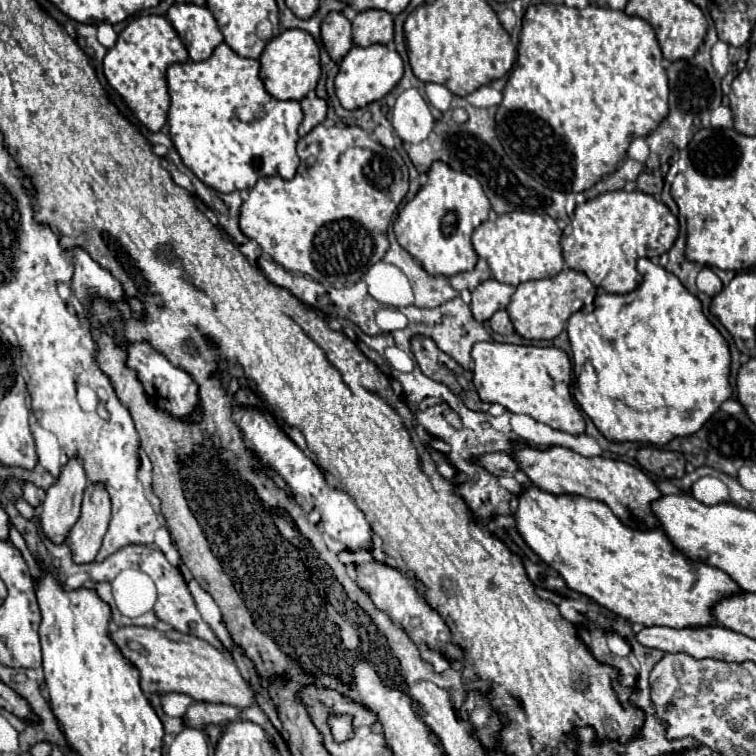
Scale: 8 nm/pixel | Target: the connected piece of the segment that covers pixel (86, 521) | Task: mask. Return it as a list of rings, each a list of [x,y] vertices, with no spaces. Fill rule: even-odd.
[[[87,485],[81,517],[69,533],[69,547],[77,565],[93,563],[111,519],[111,501],[99,485]]]

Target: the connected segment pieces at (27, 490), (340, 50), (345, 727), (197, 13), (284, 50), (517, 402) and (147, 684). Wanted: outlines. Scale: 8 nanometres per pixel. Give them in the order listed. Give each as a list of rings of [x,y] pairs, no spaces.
[[[25,483],[25,485],[21,485],[21,489],[23,489],[23,499],[37,509],[41,505],[41,499],[37,497],[37,487],[31,483]]]
[[[329,13],[323,23],[321,23],[321,39],[323,39],[323,45],[329,53],[329,57],[339,63],[347,53],[349,49],[353,47],[353,41],[351,41],[351,23],[345,19],[343,13]]]
[[[331,717],[329,725],[331,725],[335,741],[345,741],[345,739],[349,739],[353,735],[351,719],[349,717]]]
[[[175,3],[167,11],[167,19],[179,33],[191,61],[207,61],[215,47],[223,43],[223,35],[207,7]]]
[[[287,29],[281,35],[273,37],[265,45],[265,49],[259,57],[259,63],[261,63],[259,77],[261,77],[267,93],[281,101],[287,101],[287,99],[301,101],[309,91],[313,91],[317,87],[317,81],[321,75],[319,47],[313,41],[313,37],[301,29]]]
[[[475,343],[471,351],[473,359],[473,385],[477,395],[485,403],[499,403],[511,413],[523,413],[539,423],[545,423],[557,431],[579,435],[585,431],[585,419],[577,409],[569,383],[571,361],[565,351],[557,347],[535,345],[507,345],[507,343]]]
[[[119,627],[111,639],[123,657],[139,669],[143,693],[185,693],[195,701],[225,703],[233,707],[255,705],[255,687],[249,685],[231,659],[199,637],[185,637],[179,631],[159,631],[155,627]]]

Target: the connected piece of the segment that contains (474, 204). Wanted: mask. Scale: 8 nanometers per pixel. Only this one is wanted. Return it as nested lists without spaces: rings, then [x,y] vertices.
[[[435,163],[427,177],[427,185],[423,185],[415,199],[399,211],[393,223],[395,237],[399,245],[409,251],[411,257],[415,257],[433,277],[451,277],[461,271],[471,271],[479,259],[471,245],[471,235],[483,221],[487,221],[487,213],[491,209],[489,199],[475,177],[455,173],[443,163]]]

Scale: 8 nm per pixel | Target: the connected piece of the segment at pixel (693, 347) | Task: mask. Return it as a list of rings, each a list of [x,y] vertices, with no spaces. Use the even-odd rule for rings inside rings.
[[[639,259],[637,269],[643,275],[643,283],[635,291],[625,295],[599,293],[593,301],[593,311],[577,311],[569,317],[567,333],[575,373],[573,397],[605,439],[663,447],[675,437],[697,433],[721,403],[731,397],[731,355],[727,341],[703,315],[701,301],[673,273],[649,259]]]

